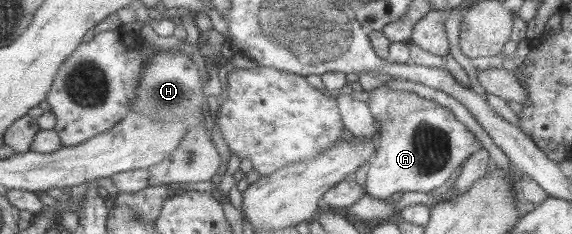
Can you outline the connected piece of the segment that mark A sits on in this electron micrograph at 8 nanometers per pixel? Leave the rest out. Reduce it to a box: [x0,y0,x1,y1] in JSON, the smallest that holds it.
[364,84,481,199]

